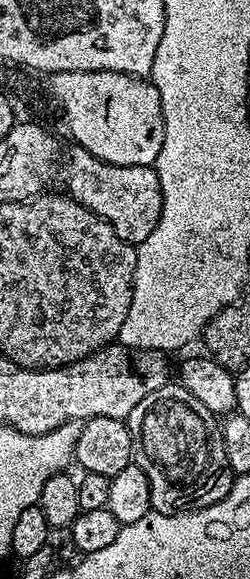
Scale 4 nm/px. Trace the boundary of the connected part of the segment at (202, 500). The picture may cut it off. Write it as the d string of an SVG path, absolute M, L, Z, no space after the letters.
M179 385L154 389L154 393L146 393L146 397L134 405L126 422L132 434L132 458L150 481L150 501L155 514L178 515L198 507L209 507L224 498L223 486L208 484L208 478L224 463L224 443L220 439L217 420L194 393Z

